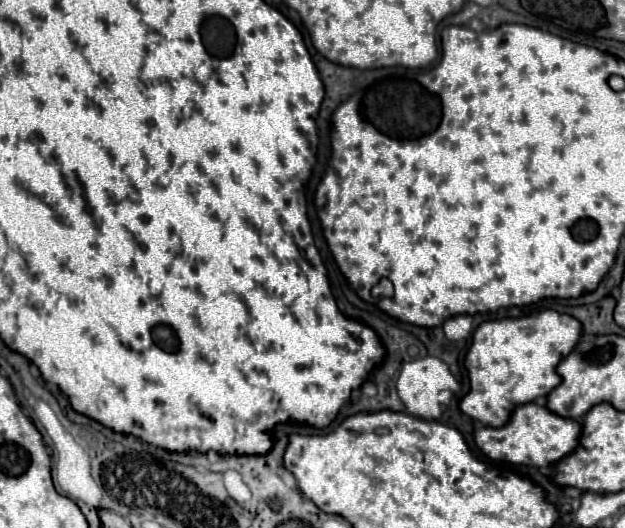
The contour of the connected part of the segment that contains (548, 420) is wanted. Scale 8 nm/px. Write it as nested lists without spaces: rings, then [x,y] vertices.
[[[522,404],[512,414],[510,420],[500,426],[482,426],[474,432],[476,446],[490,458],[508,464],[522,464],[522,466],[550,466],[564,458],[564,454],[572,452],[576,446],[576,438],[580,436],[580,424],[570,418],[560,418],[552,414],[546,406],[538,404]]]

